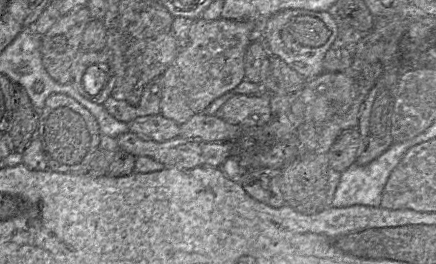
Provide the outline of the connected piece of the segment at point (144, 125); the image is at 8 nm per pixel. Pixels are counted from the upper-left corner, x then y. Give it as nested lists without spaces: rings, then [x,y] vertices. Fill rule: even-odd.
[[[160,113],[141,116],[127,123],[128,132],[132,132],[157,142],[164,142],[179,136],[179,125]]]

